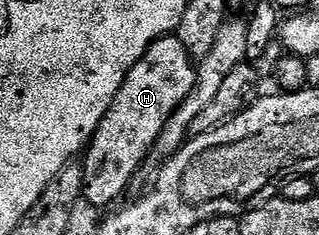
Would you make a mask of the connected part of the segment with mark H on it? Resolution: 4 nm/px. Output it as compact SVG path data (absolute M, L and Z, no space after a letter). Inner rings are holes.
M178 35L162 36L149 46L149 50L129 70L113 106L97 126L95 137L85 149L83 165L83 200L95 208L110 209L115 199L131 184L139 167L155 151L165 122L189 98L195 85L196 61L191 59L189 50L179 41Z

